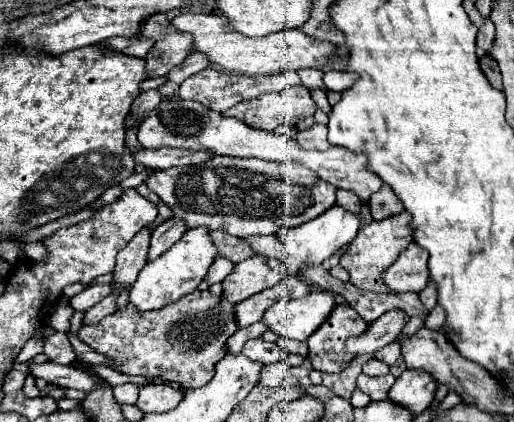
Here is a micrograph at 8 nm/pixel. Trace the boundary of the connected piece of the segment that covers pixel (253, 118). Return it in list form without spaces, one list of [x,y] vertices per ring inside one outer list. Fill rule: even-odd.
[[[290,86],[280,92],[268,92],[238,102],[236,106],[228,108],[224,116],[234,116],[252,128],[272,132],[280,124],[296,126],[298,120],[314,116],[314,112],[316,104],[310,96],[310,90],[304,86]]]

